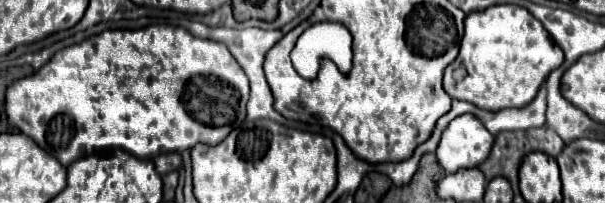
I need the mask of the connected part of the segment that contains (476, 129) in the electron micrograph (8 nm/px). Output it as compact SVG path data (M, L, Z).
M473 114L455 118L441 136L436 149L439 166L445 175L455 174L461 168L475 168L491 154L495 136Z

